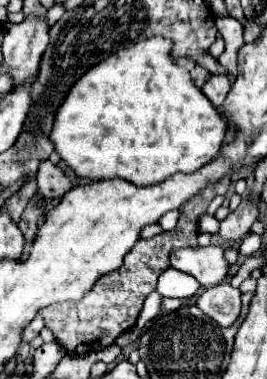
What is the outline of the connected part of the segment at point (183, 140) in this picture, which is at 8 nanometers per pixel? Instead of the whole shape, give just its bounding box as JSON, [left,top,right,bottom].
[51,37,227,185]

